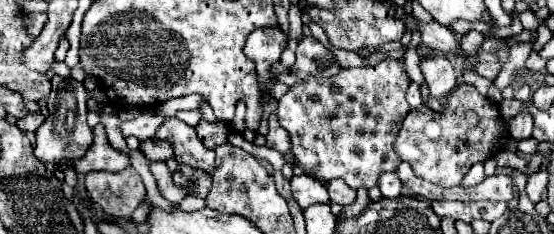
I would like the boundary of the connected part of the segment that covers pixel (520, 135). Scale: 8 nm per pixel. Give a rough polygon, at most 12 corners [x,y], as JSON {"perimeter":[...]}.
{"perimeter":[[517,114],[509,122],[515,140],[531,138],[533,118]]}

